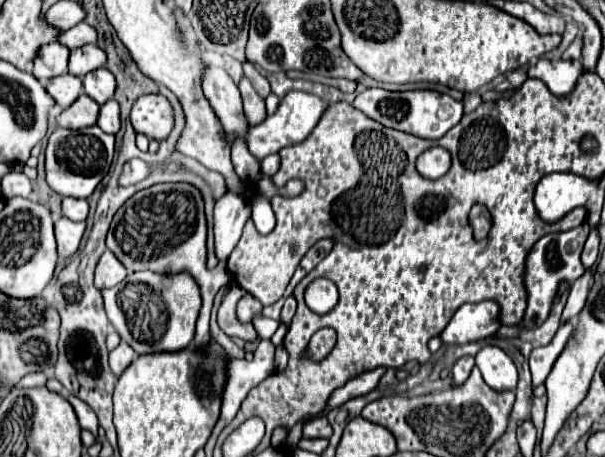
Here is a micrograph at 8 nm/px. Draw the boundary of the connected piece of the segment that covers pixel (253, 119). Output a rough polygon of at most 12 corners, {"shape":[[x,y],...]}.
{"shape":[[240,81],[244,113],[250,125],[267,116],[265,100],[254,91],[250,81]]}

